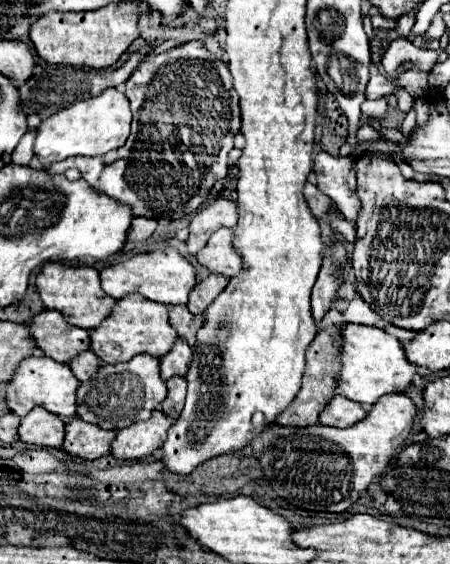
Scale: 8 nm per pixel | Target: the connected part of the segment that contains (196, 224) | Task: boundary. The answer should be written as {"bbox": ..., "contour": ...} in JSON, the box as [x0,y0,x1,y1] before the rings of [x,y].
{"bbox":[188,198,238,256],"contour":[[[218,198],[214,204],[208,208],[200,210],[194,214],[190,222],[190,234],[188,234],[188,254],[196,256],[198,250],[204,248],[208,238],[214,234],[218,228],[234,228],[238,222],[236,214],[236,204],[232,200]]]}

